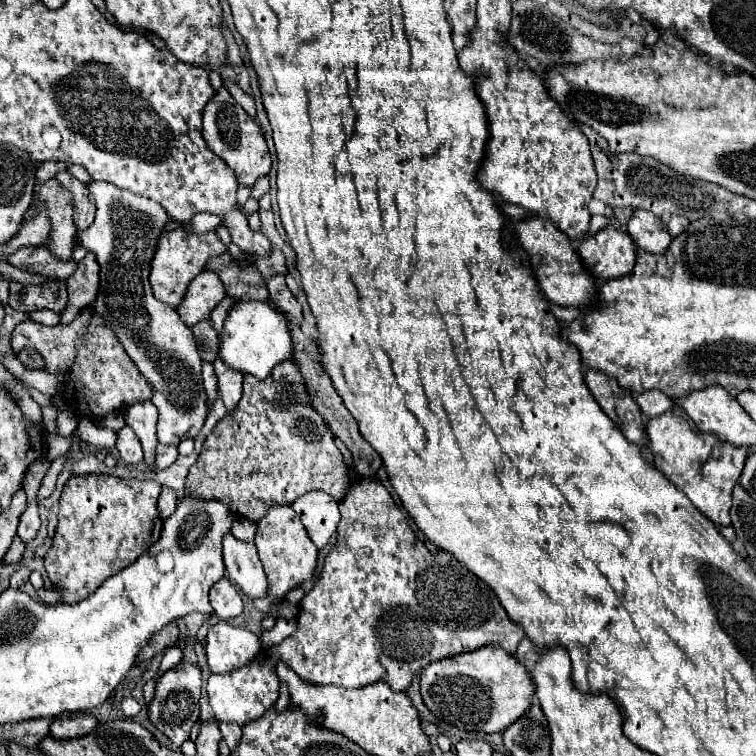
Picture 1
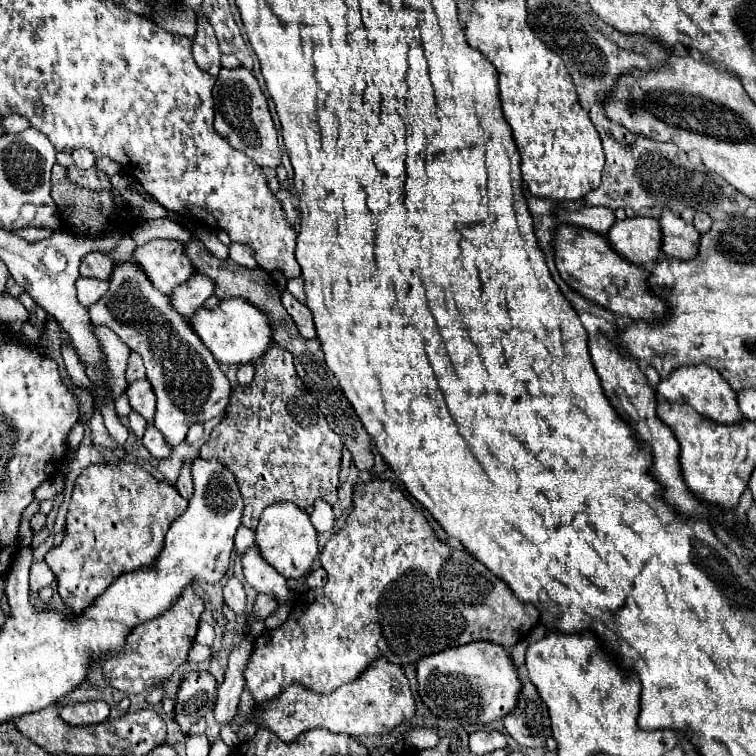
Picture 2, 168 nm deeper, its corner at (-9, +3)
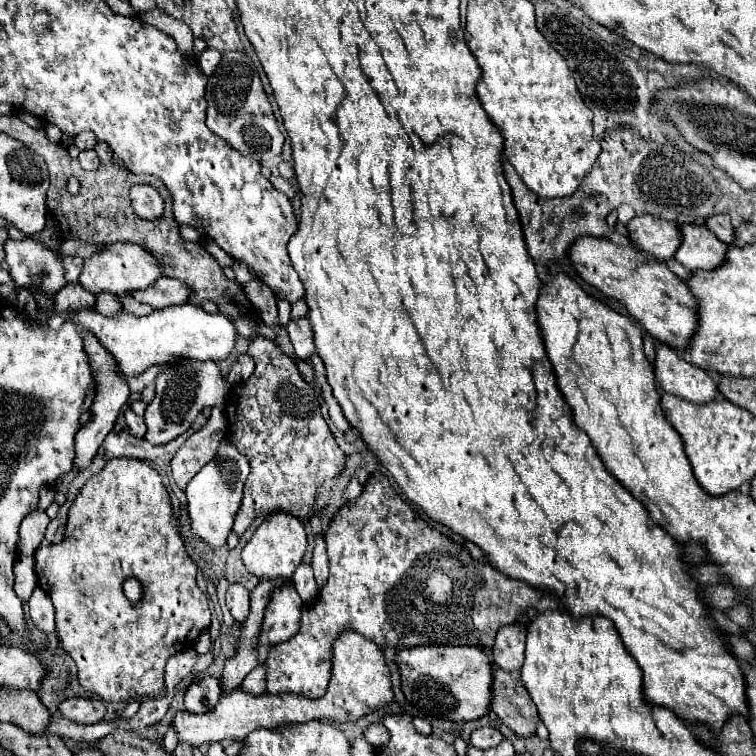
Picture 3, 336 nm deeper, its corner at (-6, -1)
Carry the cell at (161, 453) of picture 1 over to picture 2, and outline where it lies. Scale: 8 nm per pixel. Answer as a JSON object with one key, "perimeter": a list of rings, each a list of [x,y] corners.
{"perimeter":[[[146,427],[142,443],[150,451],[150,455],[156,459],[168,459],[172,455],[172,447],[168,443],[164,443],[164,437],[160,435],[160,431],[156,427]]]}

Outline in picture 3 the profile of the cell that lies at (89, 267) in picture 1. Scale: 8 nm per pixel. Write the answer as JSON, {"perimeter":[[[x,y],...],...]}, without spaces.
{"perimeter":[[[63,257],[63,267],[65,267],[65,279],[69,283],[75,283],[79,279],[79,273],[83,269],[83,259],[81,257]]]}

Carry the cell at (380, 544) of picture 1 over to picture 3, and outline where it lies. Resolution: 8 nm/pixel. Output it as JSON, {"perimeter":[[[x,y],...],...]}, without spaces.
{"perimeter":[[[377,471],[369,477],[369,483],[365,485],[361,497],[353,503],[347,503],[343,505],[335,517],[331,519],[331,525],[329,529],[325,531],[325,543],[327,543],[327,557],[329,557],[329,581],[327,585],[319,591],[317,595],[317,601],[315,605],[309,609],[305,607],[303,609],[303,617],[301,617],[301,629],[299,633],[285,641],[285,643],[279,643],[271,649],[267,661],[265,661],[265,667],[267,667],[267,693],[295,693],[295,695],[303,695],[303,697],[309,697],[309,699],[317,699],[317,697],[323,697],[325,695],[325,689],[327,689],[327,683],[331,679],[331,647],[333,647],[333,641],[337,639],[337,635],[343,631],[343,629],[355,629],[357,633],[361,633],[363,637],[375,641],[379,647],[383,645],[391,645],[393,649],[403,649],[403,647],[411,647],[411,645],[475,645],[475,647],[487,647],[491,649],[493,647],[493,641],[495,641],[495,635],[499,631],[499,627],[503,625],[509,625],[509,623],[515,623],[519,613],[525,609],[525,607],[559,607],[559,599],[553,597],[553,593],[549,591],[541,591],[537,593],[535,587],[527,585],[525,581],[515,581],[503,573],[499,573],[495,567],[491,567],[489,563],[481,563],[481,561],[475,561],[469,551],[461,545],[461,543],[455,543],[451,537],[439,533],[437,529],[429,527],[397,493],[395,489],[391,487],[389,479]]]}

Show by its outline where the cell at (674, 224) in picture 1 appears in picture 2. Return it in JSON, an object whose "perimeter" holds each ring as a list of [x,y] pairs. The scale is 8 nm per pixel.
{"perimeter":[[[696,211],[696,213],[694,213],[694,221],[692,221],[692,225],[694,225],[700,233],[706,233],[706,231],[710,229],[710,223],[712,223],[710,215],[700,213],[700,211]]]}

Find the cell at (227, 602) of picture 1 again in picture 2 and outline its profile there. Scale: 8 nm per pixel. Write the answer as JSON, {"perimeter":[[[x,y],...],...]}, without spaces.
{"perimeter":[[[230,577],[228,583],[226,583],[224,601],[236,615],[244,615],[246,613],[246,593],[244,593],[242,583],[236,577]]]}

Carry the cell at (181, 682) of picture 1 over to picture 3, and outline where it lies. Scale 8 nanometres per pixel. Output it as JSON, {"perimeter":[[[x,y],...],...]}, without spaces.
{"perimeter":[[[203,677],[189,685],[185,693],[185,711],[189,713],[211,711],[217,705],[217,699],[221,699],[221,695],[223,695],[221,681],[217,677]]]}

